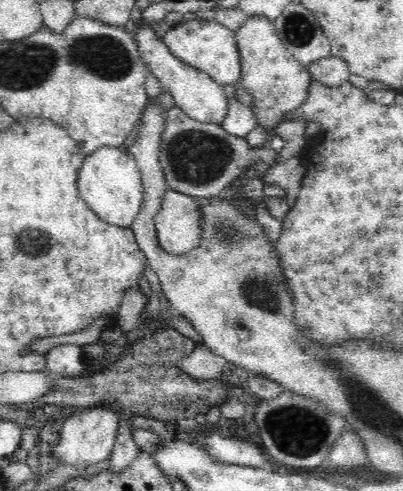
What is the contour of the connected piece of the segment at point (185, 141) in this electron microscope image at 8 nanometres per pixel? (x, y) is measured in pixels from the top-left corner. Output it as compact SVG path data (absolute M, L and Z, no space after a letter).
M176 105L166 112L164 123L158 161L162 165L166 184L174 191L194 198L218 196L232 180L239 178L248 165L258 160L272 164L279 156L268 143L259 149L252 149L245 138L232 136L213 122L194 120Z

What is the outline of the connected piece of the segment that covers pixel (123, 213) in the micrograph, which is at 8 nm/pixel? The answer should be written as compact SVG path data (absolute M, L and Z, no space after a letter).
M102 146L98 150L94 150L92 154L88 154L84 158L84 164L80 166L78 178L78 193L80 197L88 203L88 207L92 209L104 222L108 222L114 226L122 226L124 228L133 228L132 222L135 221L140 208L144 202L144 191L141 179L141 172L138 168L136 159L123 147Z

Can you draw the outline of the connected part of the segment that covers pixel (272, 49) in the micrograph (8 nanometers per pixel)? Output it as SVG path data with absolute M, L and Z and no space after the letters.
M249 16L235 30L236 47L240 53L240 84L253 96L257 127L271 130L278 127L286 113L297 109L308 96L310 71L284 47L274 23L266 17Z

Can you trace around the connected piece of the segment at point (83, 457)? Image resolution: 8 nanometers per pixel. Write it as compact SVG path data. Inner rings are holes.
M90 407L76 410L65 420L60 430L58 444L52 448L52 454L59 463L74 464L77 467L89 467L108 460L112 454L120 424L120 411L116 407Z

